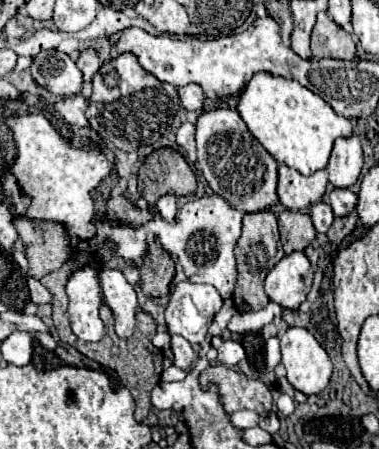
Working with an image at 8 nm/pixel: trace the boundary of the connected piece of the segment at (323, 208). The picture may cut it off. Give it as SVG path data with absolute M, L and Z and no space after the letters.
M317 203L317 205L313 205L311 219L313 219L313 225L315 225L317 233L327 233L329 227L333 225L333 219L335 219L331 205L327 205L327 203Z

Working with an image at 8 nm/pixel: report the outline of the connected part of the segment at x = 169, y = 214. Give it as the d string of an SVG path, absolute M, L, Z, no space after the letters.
M163 195L159 201L157 201L157 211L159 211L159 215L163 217L163 219L167 219L167 221L173 221L175 217L177 217L177 197L175 195Z

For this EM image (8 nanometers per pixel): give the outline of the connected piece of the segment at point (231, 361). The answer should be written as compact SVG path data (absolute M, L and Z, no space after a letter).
M233 339L223 341L223 345L221 345L217 351L219 351L219 355L217 355L219 363L223 363L223 365L227 365L227 367L235 367L235 365L245 357L243 345L237 343L237 341L233 341Z

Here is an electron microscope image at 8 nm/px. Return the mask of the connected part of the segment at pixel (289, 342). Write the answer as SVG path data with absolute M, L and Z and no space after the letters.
M289 327L281 337L281 355L287 379L297 391L317 395L329 385L333 365L325 349L307 329Z

